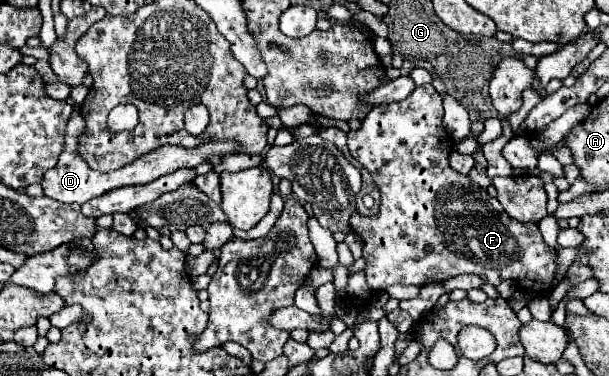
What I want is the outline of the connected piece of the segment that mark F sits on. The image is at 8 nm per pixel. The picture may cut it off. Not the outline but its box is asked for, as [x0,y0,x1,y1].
[348,84,556,292]

